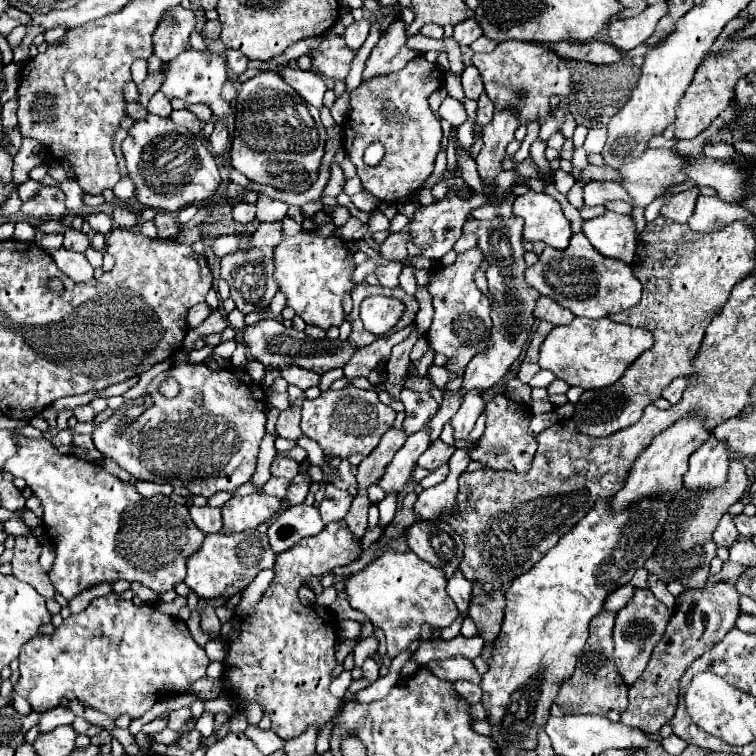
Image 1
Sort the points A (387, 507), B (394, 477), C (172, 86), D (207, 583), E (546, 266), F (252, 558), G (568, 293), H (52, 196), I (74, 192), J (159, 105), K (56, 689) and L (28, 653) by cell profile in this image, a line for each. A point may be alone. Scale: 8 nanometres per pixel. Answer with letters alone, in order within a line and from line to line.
A
B
C
D F
E G
H
I
J
K L

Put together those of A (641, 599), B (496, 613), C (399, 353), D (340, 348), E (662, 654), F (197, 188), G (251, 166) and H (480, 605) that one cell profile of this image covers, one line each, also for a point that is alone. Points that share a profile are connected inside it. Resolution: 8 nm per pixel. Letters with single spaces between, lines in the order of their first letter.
A
B H
C
D
E
F
G

